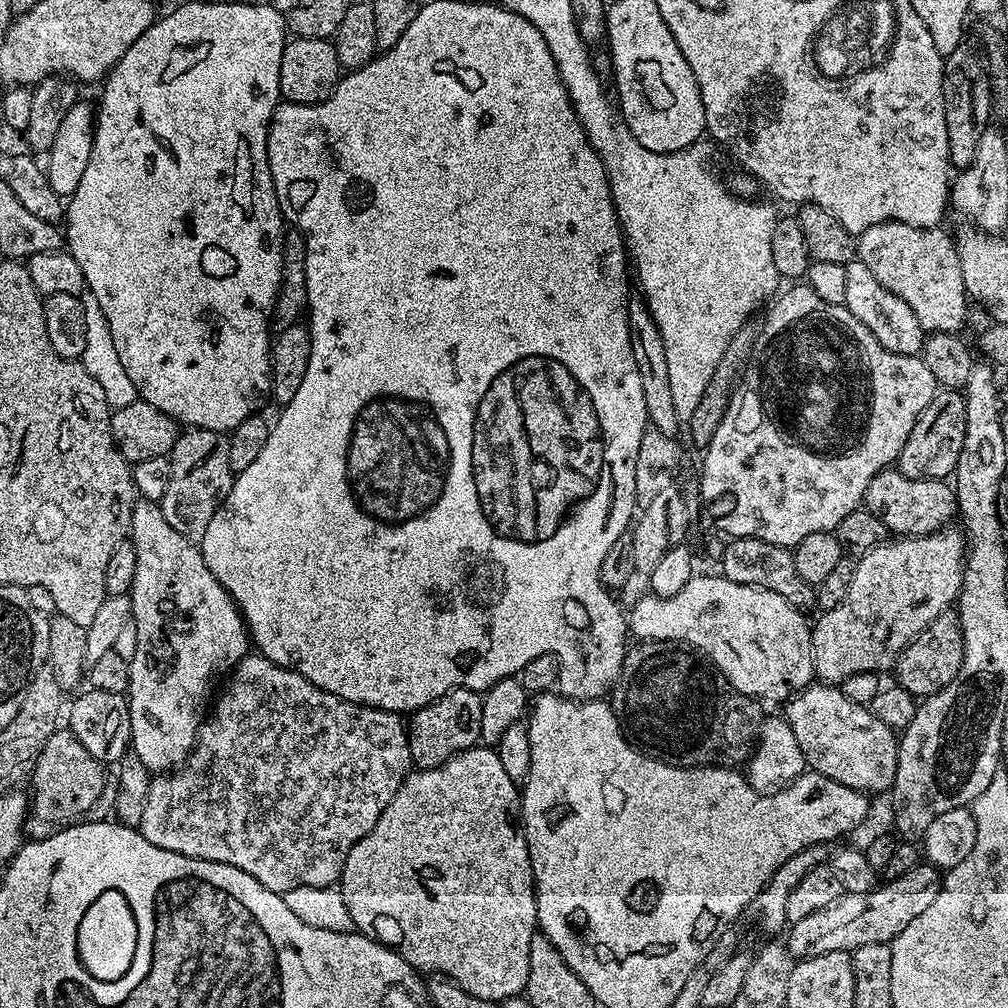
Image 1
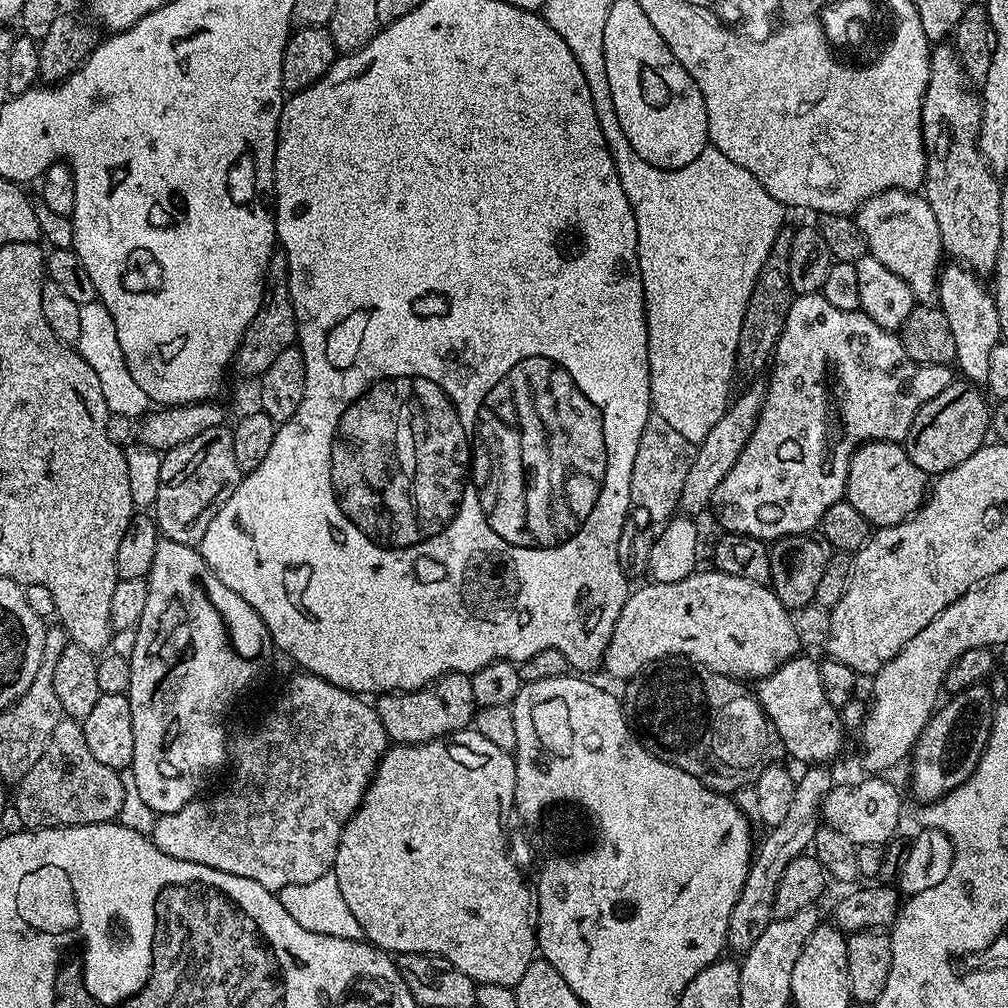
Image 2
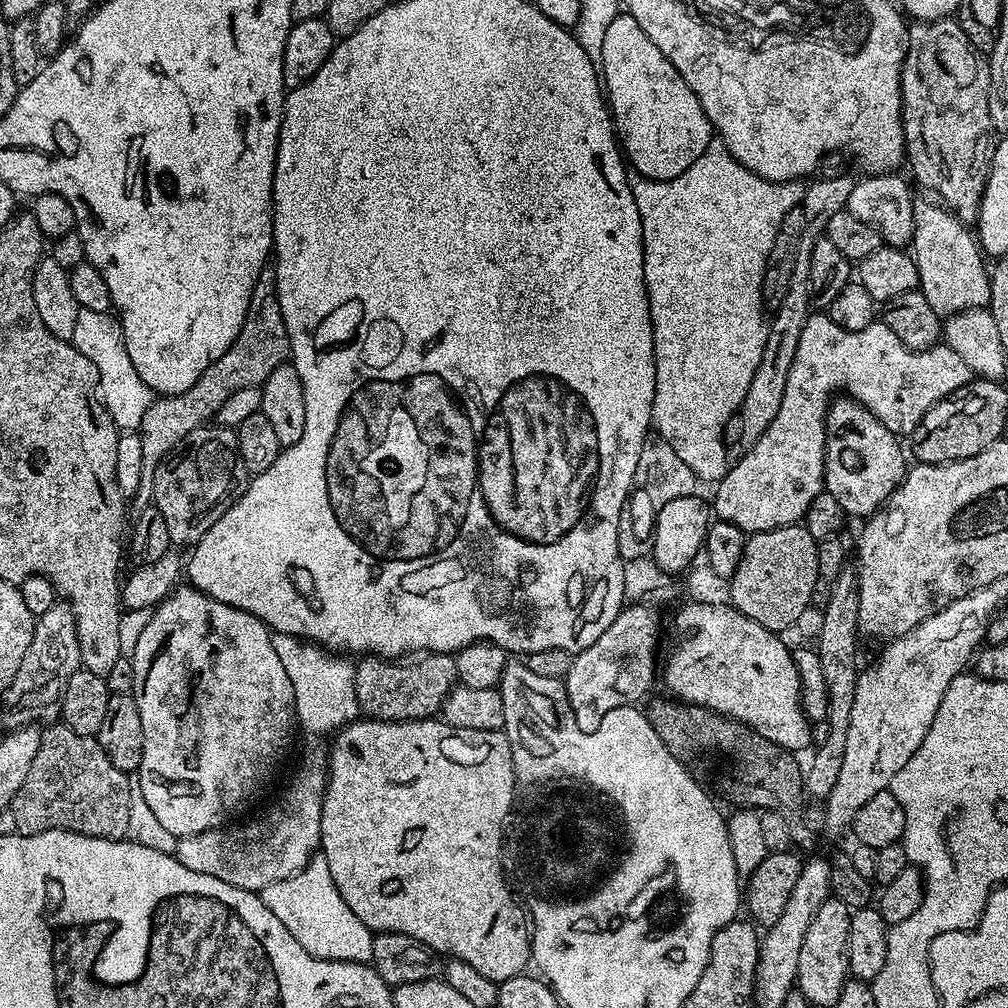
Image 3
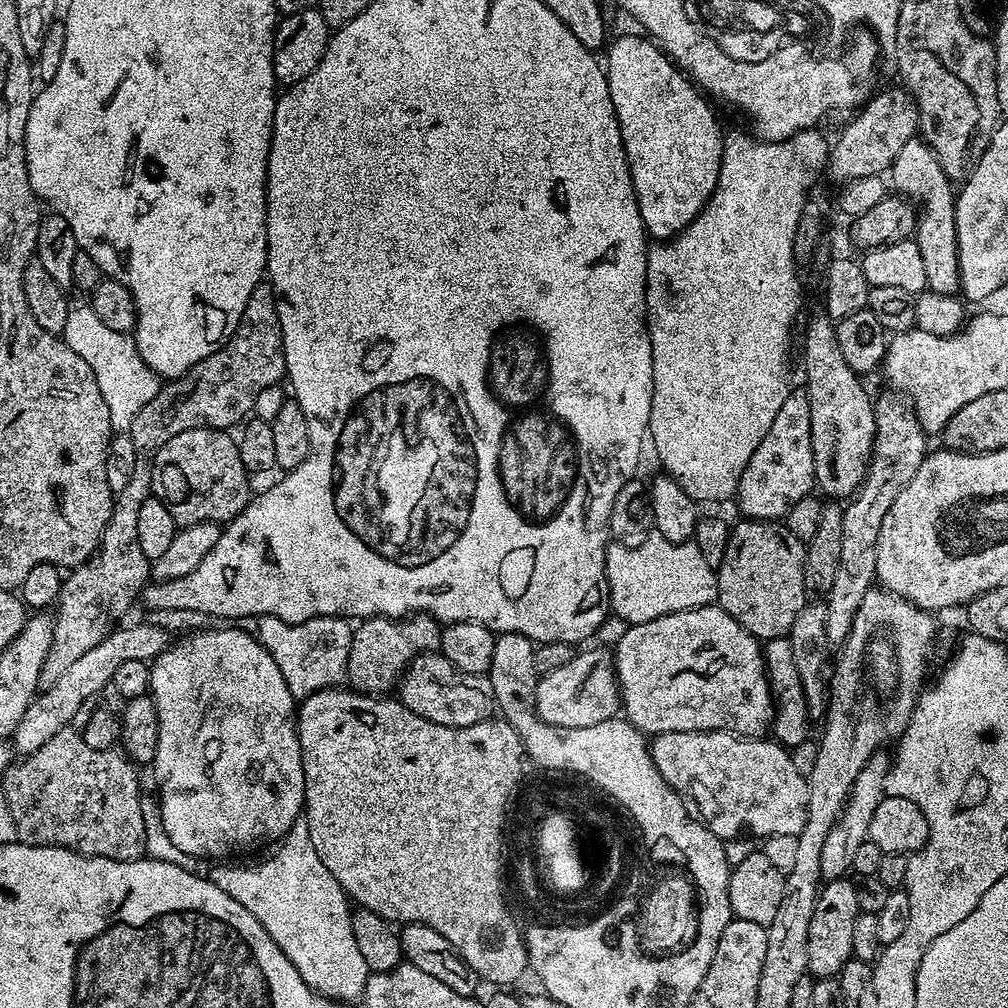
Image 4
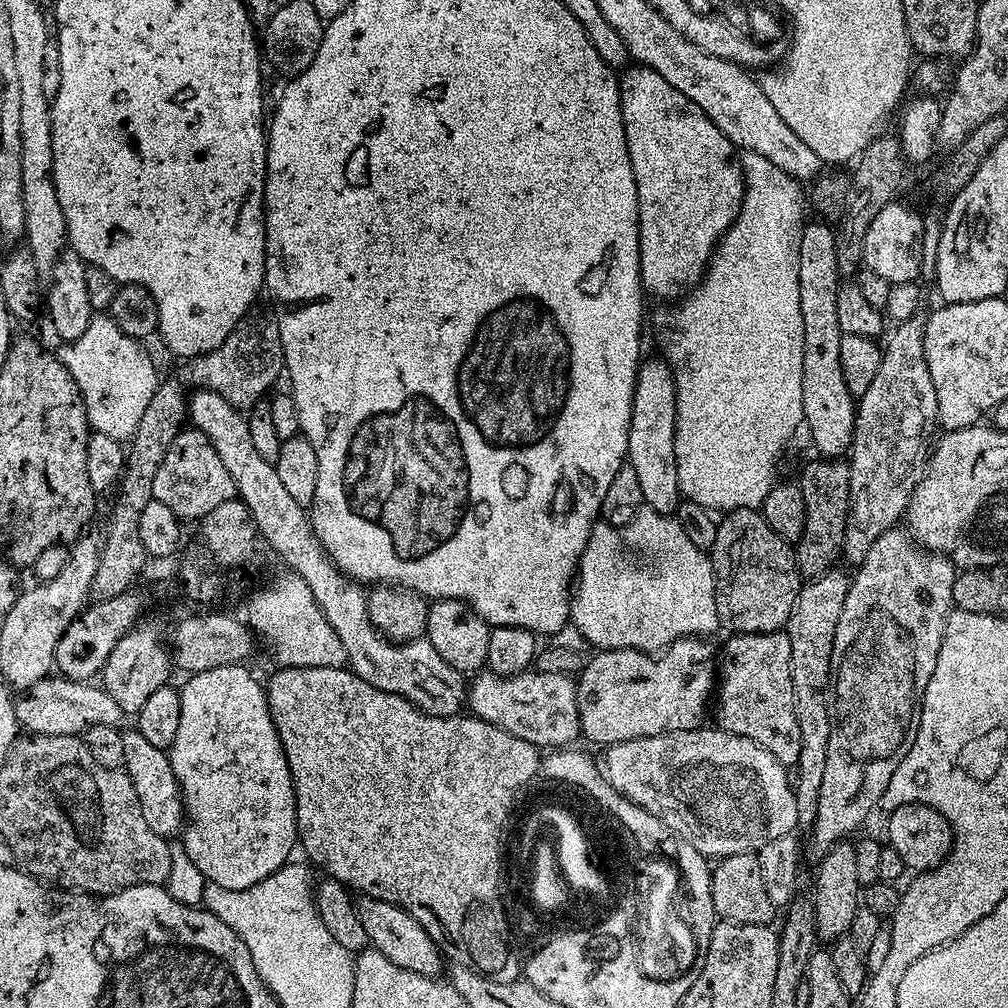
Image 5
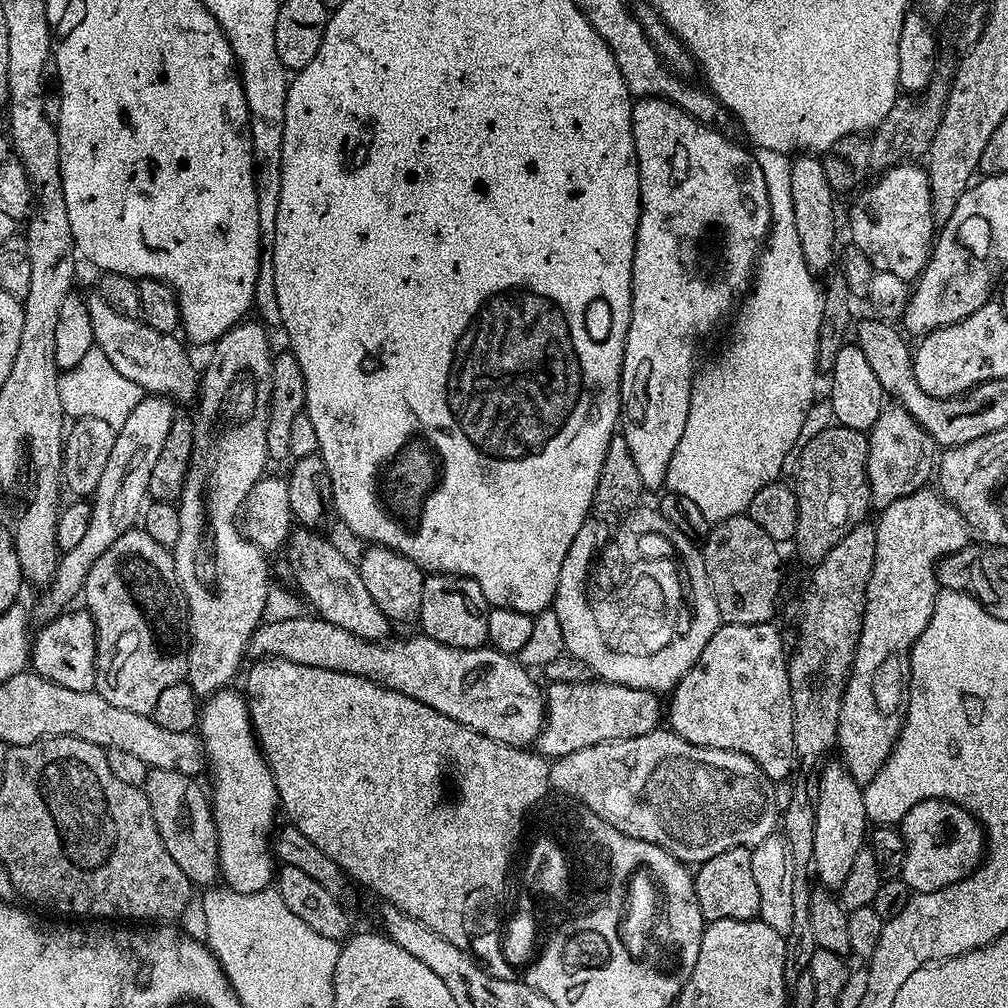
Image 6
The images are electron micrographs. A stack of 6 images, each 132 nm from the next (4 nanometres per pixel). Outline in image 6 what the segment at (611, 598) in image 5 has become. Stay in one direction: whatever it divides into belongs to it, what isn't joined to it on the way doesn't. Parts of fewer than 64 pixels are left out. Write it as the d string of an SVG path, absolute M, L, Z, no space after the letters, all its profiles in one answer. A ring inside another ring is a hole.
M637 507L628 513L626 519L635 525L637 530L642 530L642 534L657 533L666 538L666 542L674 545L674 550L680 555L680 560L684 563L686 575L689 576L693 589L699 600L696 610L697 620L692 621L692 627L688 631L688 636L684 640L679 640L671 647L659 652L659 655L652 656L652 660L628 660L628 656L612 656L608 649L600 645L600 638L591 630L591 621L586 616L583 581L584 572L587 568L588 555L592 549L588 547L588 527L584 524L578 534L574 534L574 542L570 542L570 550L566 550L566 558L562 558L562 570L558 570L558 586L556 587L556 597L552 599L551 611L558 614L558 622L562 626L562 642L567 655L574 658L582 658L586 666L590 666L593 677L609 680L611 684L621 684L631 688L641 688L650 690L657 694L671 693L676 683L692 669L694 662L698 662L698 654L706 650L706 642L714 636L722 623L719 616L718 602L716 602L713 588L710 586L710 578L706 574L706 566L703 562L703 551L698 547L697 541L691 540L682 530L674 530L666 518L655 507Z

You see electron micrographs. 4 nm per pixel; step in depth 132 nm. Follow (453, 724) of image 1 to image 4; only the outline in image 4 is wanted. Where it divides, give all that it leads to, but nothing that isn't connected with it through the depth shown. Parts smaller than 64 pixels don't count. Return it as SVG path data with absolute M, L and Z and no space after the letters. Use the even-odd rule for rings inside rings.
M427 614L403 618L369 616L361 619L352 629L347 683L355 691L365 694L391 693L388 691L397 687L404 669L414 657L421 652L439 652L441 631L438 621Z

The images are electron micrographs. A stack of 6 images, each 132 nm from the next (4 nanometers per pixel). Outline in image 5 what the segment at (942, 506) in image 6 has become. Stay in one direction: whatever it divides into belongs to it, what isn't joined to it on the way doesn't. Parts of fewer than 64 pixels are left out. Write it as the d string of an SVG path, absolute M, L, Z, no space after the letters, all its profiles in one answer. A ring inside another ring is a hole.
M900 526L886 530L882 538L877 538L864 561L851 573L830 658L830 746L826 770L822 773L818 814L810 829L813 857L824 856L835 844L851 837L848 835L875 810L876 803L885 799L886 786L890 786L898 762L914 746L920 725L920 701L934 674L938 650L954 608L952 591L957 575L958 569L948 557L920 547Z

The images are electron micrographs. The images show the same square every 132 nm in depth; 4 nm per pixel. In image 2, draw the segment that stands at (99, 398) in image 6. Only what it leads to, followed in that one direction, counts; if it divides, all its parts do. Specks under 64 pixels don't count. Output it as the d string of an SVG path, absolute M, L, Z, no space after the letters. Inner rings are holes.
M99 300L80 306L78 342L74 347L86 366L90 366L94 374L98 374L102 398L106 398L106 406L113 417L125 416L126 419L135 421L149 411L150 401L146 390L138 386L138 382L130 374L130 366L126 366L122 345L118 343L118 330L114 330L114 318L110 318L110 310L106 310L106 306Z

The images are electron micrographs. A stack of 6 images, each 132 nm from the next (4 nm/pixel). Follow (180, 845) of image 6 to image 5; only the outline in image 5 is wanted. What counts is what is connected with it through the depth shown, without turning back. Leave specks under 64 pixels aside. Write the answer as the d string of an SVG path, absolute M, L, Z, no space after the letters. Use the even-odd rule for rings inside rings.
M135 730L121 731L120 737L125 754L123 771L128 773L134 786L134 794L138 794L138 803L142 805L142 814L146 817L146 822L159 836L179 837L186 823L184 799L180 796L178 778L174 778L174 766L167 751L146 742L146 738L142 738L142 734Z

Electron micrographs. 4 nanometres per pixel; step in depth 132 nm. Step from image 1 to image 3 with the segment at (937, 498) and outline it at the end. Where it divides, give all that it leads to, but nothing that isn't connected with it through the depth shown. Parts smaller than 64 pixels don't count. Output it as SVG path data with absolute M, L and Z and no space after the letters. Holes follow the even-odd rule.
M836 398L828 405L828 445L824 459L824 491L838 498L842 510L849 517L867 518L883 508L884 503L896 493L896 488L904 482L906 463L904 452L900 449L901 441L895 432L891 432L870 410L866 410L859 402L851 398Z

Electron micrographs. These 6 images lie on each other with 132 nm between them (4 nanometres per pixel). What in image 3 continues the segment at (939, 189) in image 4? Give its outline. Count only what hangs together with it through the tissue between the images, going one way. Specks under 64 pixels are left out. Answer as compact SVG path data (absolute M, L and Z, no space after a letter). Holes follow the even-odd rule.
M916 204L916 229L910 255L918 266L919 292L934 306L940 317L947 318L971 308L988 308L992 302L992 282L986 257L973 229L943 204Z

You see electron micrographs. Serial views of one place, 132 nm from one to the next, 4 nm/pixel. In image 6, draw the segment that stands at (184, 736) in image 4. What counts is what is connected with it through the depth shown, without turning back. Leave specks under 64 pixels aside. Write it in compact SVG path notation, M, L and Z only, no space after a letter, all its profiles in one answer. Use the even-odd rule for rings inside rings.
M226 687L221 692L215 692L213 696L207 697L203 701L200 718L198 721L198 735L200 737L200 743L202 745L202 751L206 761L206 772L207 775L212 775L212 792L210 788L210 803L212 805L212 817L216 823L216 838L218 840L218 862L220 863L220 876L222 877L223 883L227 887L231 888L232 891L238 894L254 894L255 892L263 892L265 888L269 887L274 880L274 857L272 854L272 846L270 843L270 837L273 835L274 827L272 823L276 820L276 812L278 816L278 809L280 808L280 795L276 789L276 783L272 777L272 771L270 766L266 762L264 753L260 751L260 744L256 741L256 732L252 728L252 719L248 713L248 701L243 695L240 696L236 692L232 692L231 687Z

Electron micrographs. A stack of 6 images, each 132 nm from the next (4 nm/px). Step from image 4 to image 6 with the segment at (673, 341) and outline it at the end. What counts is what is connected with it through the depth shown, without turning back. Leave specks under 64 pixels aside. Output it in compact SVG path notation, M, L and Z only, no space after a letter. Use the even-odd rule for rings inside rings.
M756 148L754 155L758 170L762 170L762 178L766 178L772 227L768 229L768 239L760 253L750 291L743 301L744 309L742 304L740 317L738 312L720 361L709 368L701 367L692 378L686 430L682 430L682 439L670 457L664 479L667 491L691 498L709 522L747 513L750 502L754 502L754 494L758 494L762 486L775 484L781 479L780 471L788 455L790 460L794 449L801 443L800 431L808 420L812 399L816 396L816 351L824 294L821 285L816 285L817 277L806 266L806 258L802 258L802 242L798 242L794 202L790 198L792 160L789 153L765 148Z

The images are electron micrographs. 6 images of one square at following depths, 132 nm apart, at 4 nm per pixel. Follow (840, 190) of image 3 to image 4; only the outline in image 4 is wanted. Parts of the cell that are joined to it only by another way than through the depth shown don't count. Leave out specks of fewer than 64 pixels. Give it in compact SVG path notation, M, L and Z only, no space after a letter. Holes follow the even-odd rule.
M903 86L879 92L853 115L857 116L841 130L840 137L832 144L832 153L828 156L828 172L839 182L857 180L863 176L878 176L891 169L894 157L902 151L902 146L906 146L906 142L917 135L920 115L912 93Z

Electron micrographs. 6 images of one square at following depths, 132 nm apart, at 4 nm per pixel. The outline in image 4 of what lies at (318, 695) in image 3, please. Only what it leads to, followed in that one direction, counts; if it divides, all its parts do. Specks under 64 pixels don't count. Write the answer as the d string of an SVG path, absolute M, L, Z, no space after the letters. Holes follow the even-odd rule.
M262 616L256 624L257 639L277 662L292 696L297 700L322 689L337 687L347 679L353 627L345 617L316 616L304 623L290 624L273 616Z

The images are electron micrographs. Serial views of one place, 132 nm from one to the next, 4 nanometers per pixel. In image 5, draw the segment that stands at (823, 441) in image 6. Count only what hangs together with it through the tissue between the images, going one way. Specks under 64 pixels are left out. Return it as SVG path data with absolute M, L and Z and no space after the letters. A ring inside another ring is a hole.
M815 458L800 472L798 483L806 498L806 526L794 546L801 577L811 578L833 571L832 564L842 556L844 531L850 506L850 470L840 458Z

